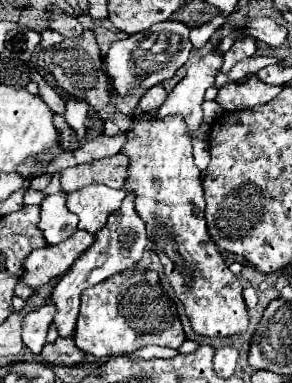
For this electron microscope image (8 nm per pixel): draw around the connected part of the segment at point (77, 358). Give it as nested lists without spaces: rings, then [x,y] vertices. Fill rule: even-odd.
[[[57,338],[53,344],[45,344],[41,358],[53,366],[79,366],[87,356],[75,346],[73,338]]]

